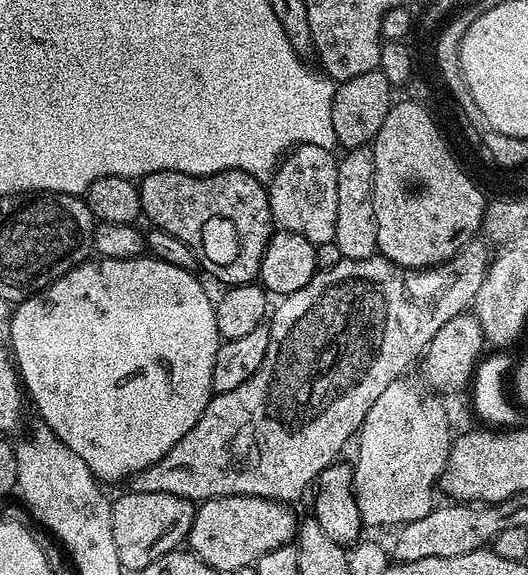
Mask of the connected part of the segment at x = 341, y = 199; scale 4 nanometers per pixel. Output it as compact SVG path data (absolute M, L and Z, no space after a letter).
M370 148L353 149L338 158L337 175L337 231L335 242L348 261L376 256L377 223L373 195L375 194L375 154Z

